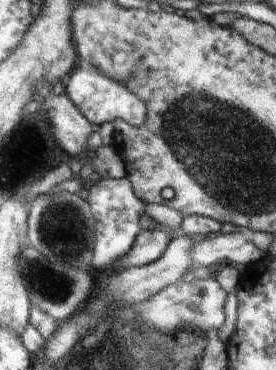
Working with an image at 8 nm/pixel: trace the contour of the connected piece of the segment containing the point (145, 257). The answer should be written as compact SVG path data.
M163 228L141 230L135 238L133 247L127 252L126 260L122 260L128 266L146 266L158 260L167 249L171 239Z

